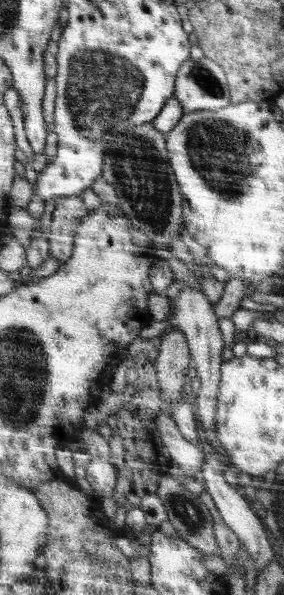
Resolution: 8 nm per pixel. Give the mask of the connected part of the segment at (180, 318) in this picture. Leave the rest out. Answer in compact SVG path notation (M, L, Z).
M180 281L178 282L181 284L180 296L174 300L175 312L173 313L173 316L168 319L169 325L170 328L183 331L183 334L189 343L193 362L194 365L196 365L196 371L198 371L197 377L202 383L202 388L200 388L200 391L196 393L197 397L195 399L194 412L196 411L198 414L196 414L195 417L198 417L198 419L202 422L204 431L206 432L206 437L208 437L208 441L210 441L212 447L214 447L214 449L218 449L218 453L221 453L224 457L226 457L226 461L228 461L229 457L227 457L224 449L221 448L220 439L217 438L216 434L217 395L221 389L221 365L224 362L224 359L222 358L222 348L224 347L224 342L222 341L222 334L218 324L219 319L215 313L213 304L210 303L208 298L200 290L183 284Z

